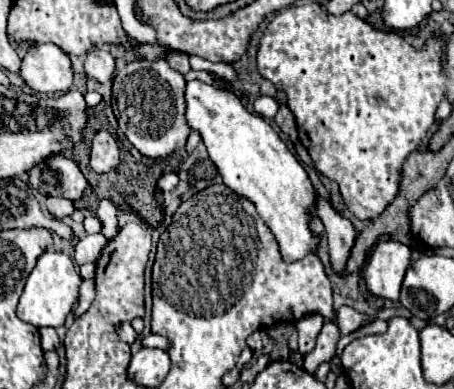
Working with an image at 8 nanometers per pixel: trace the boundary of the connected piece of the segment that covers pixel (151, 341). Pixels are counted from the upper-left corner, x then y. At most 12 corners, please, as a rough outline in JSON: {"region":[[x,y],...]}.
{"region":[[154,333],[142,337],[144,347],[168,349],[168,339]]}

